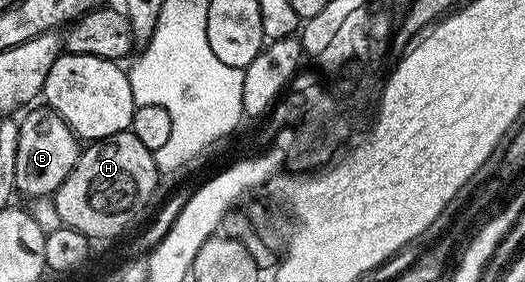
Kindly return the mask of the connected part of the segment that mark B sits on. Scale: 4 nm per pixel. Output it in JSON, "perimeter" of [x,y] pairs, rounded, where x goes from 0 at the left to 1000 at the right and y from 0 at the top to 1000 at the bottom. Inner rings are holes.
{"perimeter":[[[91,372],[67,376],[67,394],[51,390],[50,411],[40,411],[38,518],[30,528],[30,656],[40,688],[59,691],[72,706],[78,691],[101,695],[110,660],[137,613],[149,582],[152,496],[141,461]]]}

